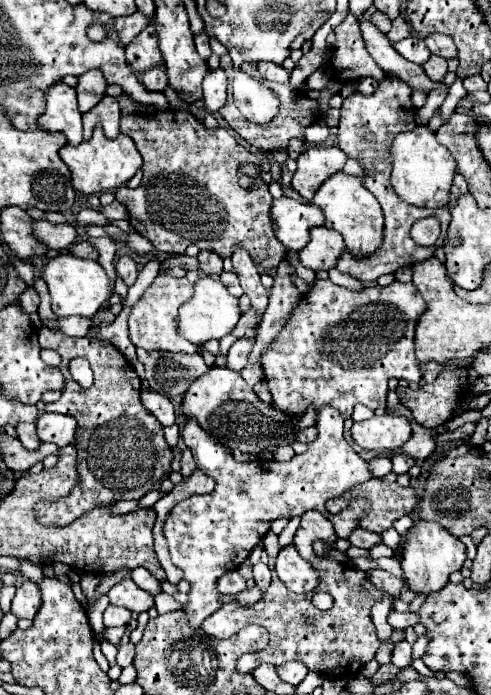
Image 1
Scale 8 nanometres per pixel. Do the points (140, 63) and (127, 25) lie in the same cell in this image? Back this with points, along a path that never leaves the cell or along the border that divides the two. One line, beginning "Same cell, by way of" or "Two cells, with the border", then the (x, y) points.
Two cells, with the border (125, 47), (142, 30), (145, 30), (153, 23)

